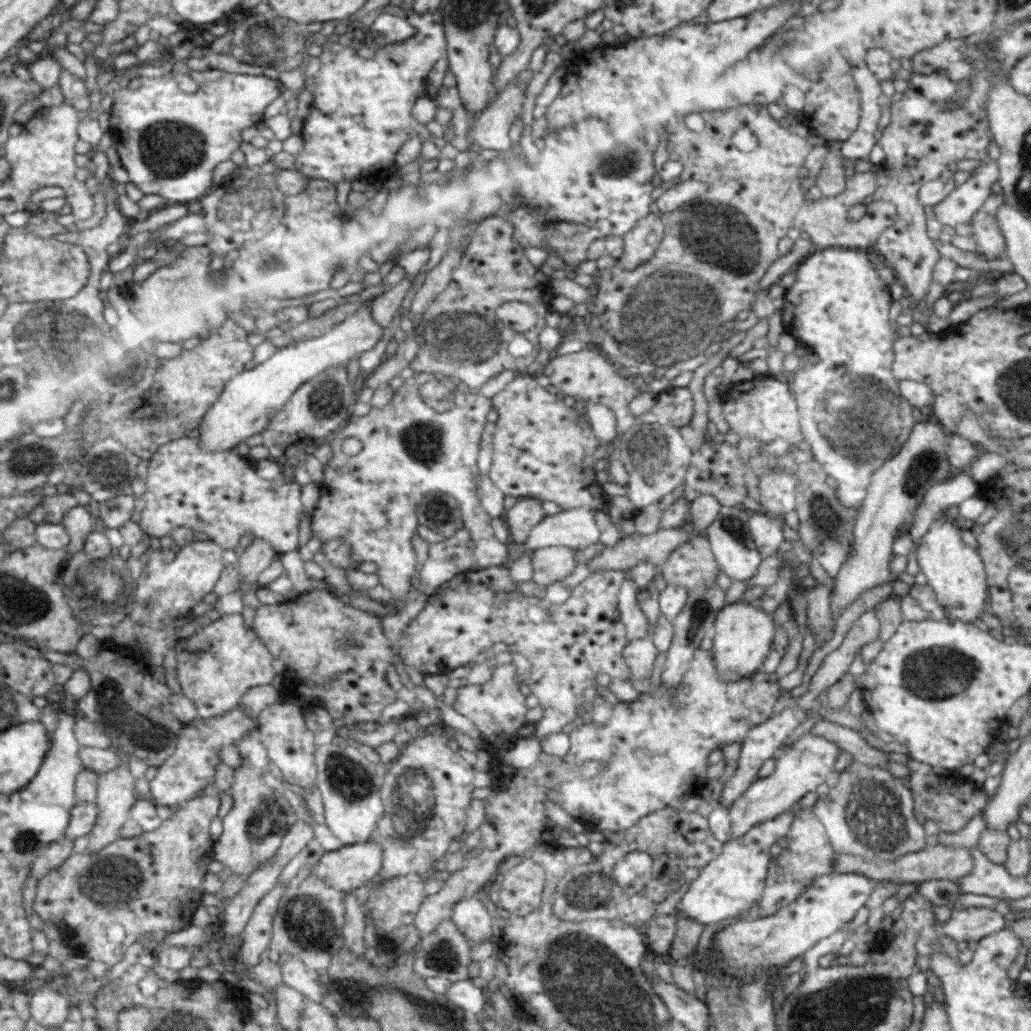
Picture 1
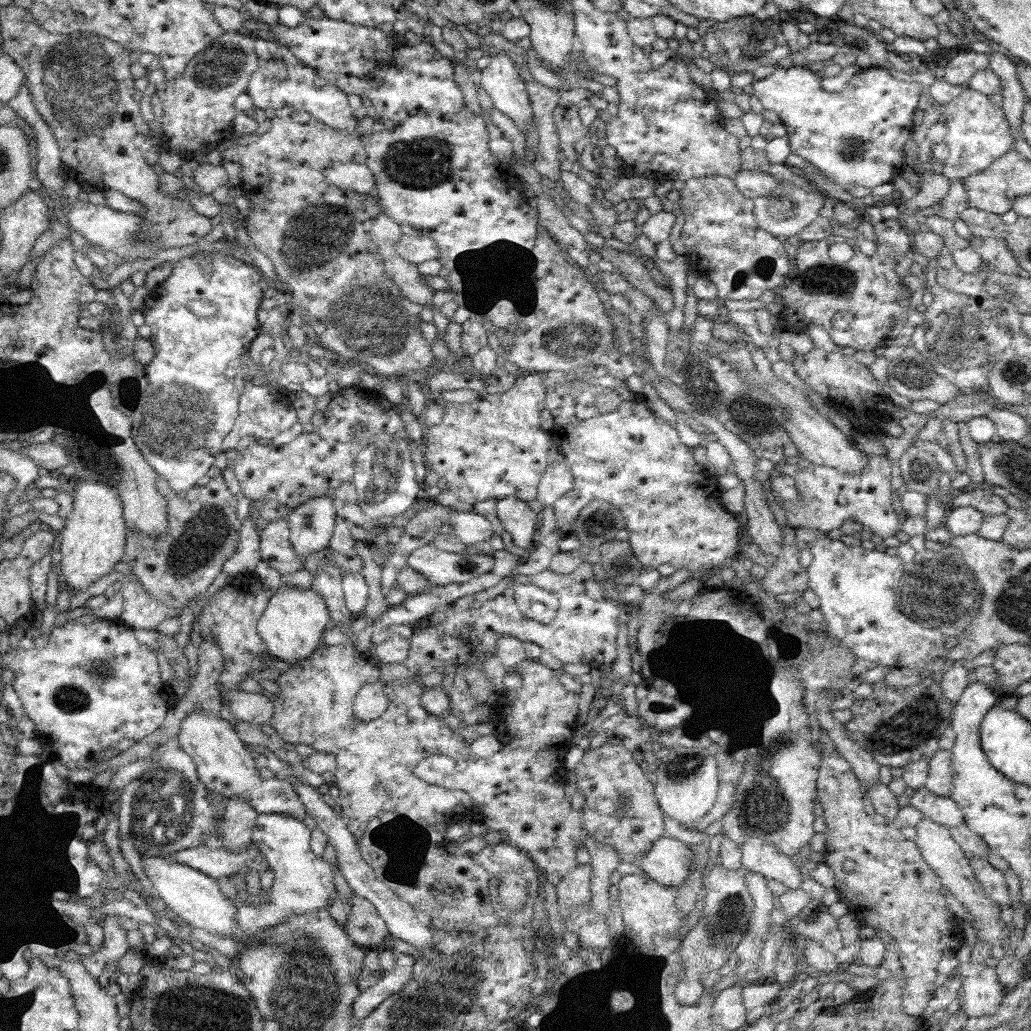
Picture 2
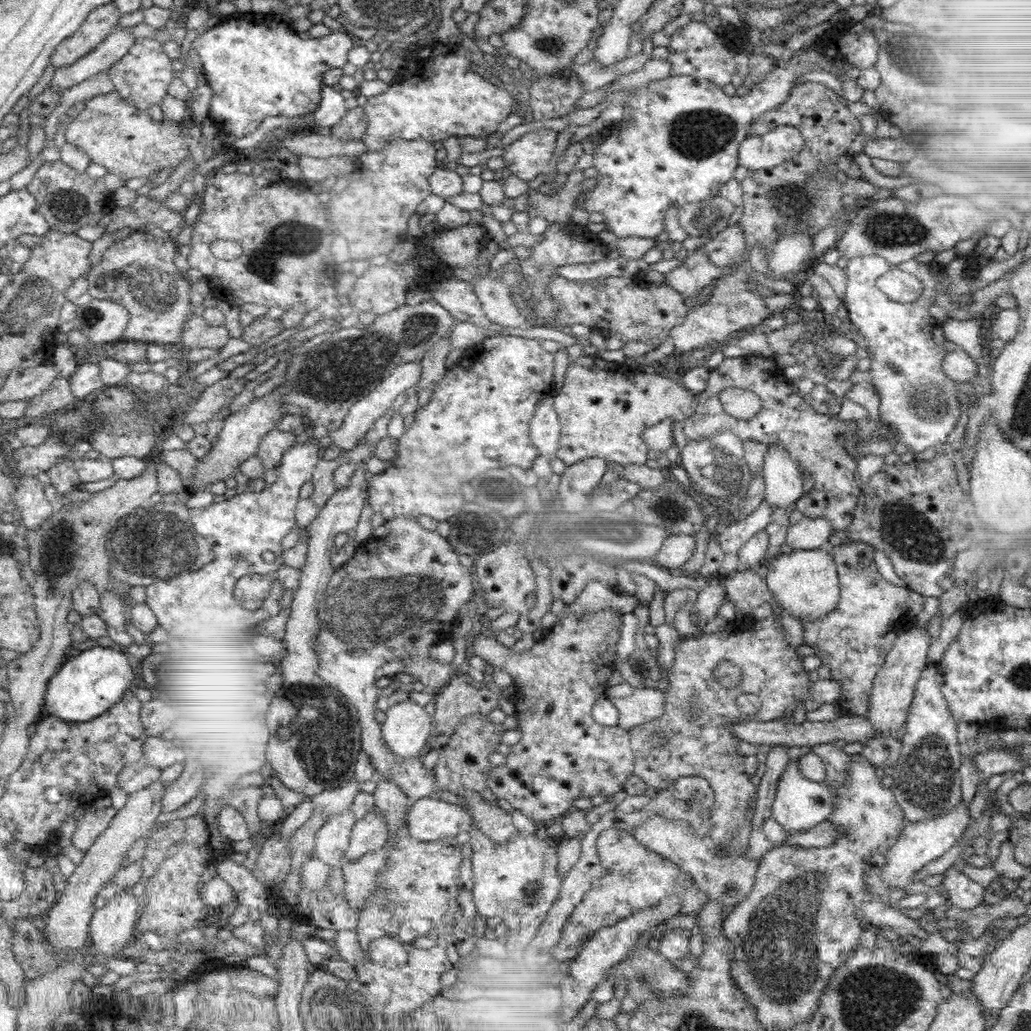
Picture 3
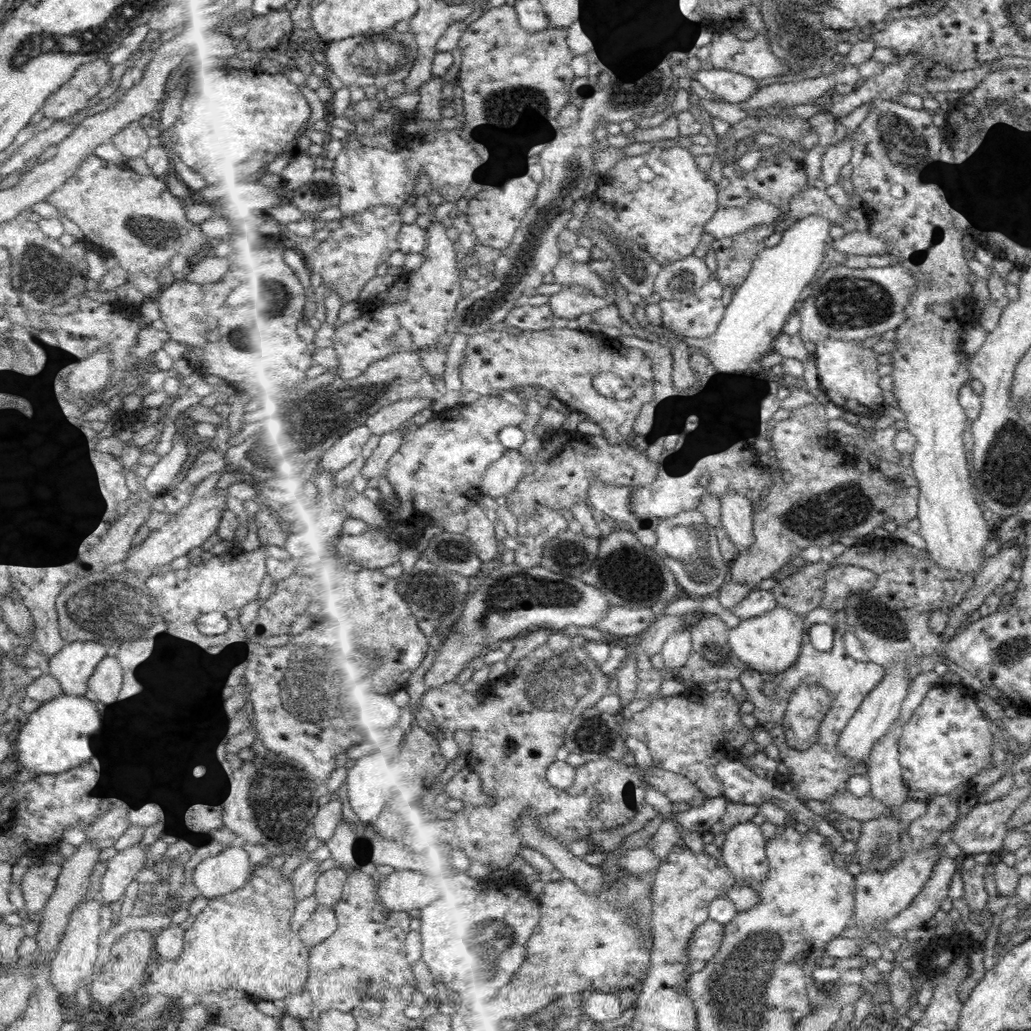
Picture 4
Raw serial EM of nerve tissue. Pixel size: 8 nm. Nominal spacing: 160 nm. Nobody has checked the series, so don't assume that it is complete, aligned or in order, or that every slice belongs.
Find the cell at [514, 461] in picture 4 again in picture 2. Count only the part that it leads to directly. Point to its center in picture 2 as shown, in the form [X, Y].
[555, 481]

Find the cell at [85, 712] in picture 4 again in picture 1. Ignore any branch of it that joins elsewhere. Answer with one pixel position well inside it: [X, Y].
[5, 765]

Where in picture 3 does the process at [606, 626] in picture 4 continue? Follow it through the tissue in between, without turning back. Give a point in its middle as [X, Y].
[676, 550]

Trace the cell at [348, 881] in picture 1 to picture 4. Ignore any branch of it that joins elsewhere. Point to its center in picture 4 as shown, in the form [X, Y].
[402, 891]

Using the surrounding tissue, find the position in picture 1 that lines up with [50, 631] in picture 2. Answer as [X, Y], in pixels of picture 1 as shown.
[985, 628]

